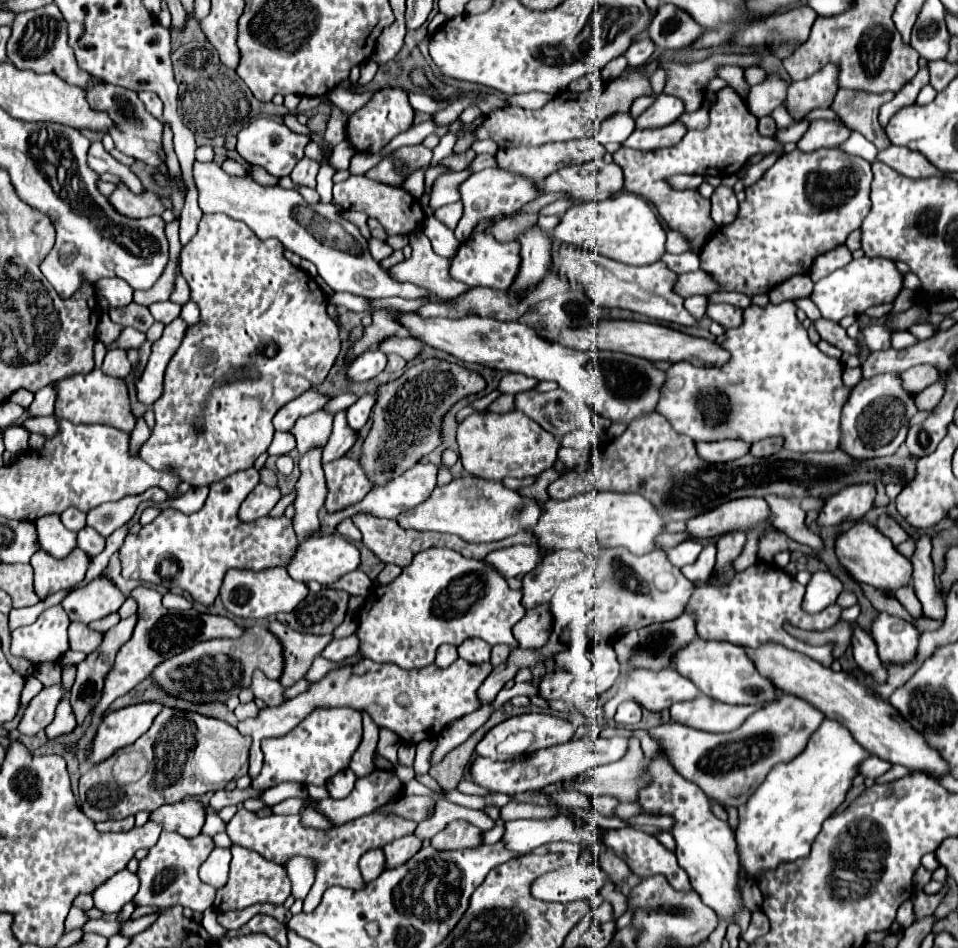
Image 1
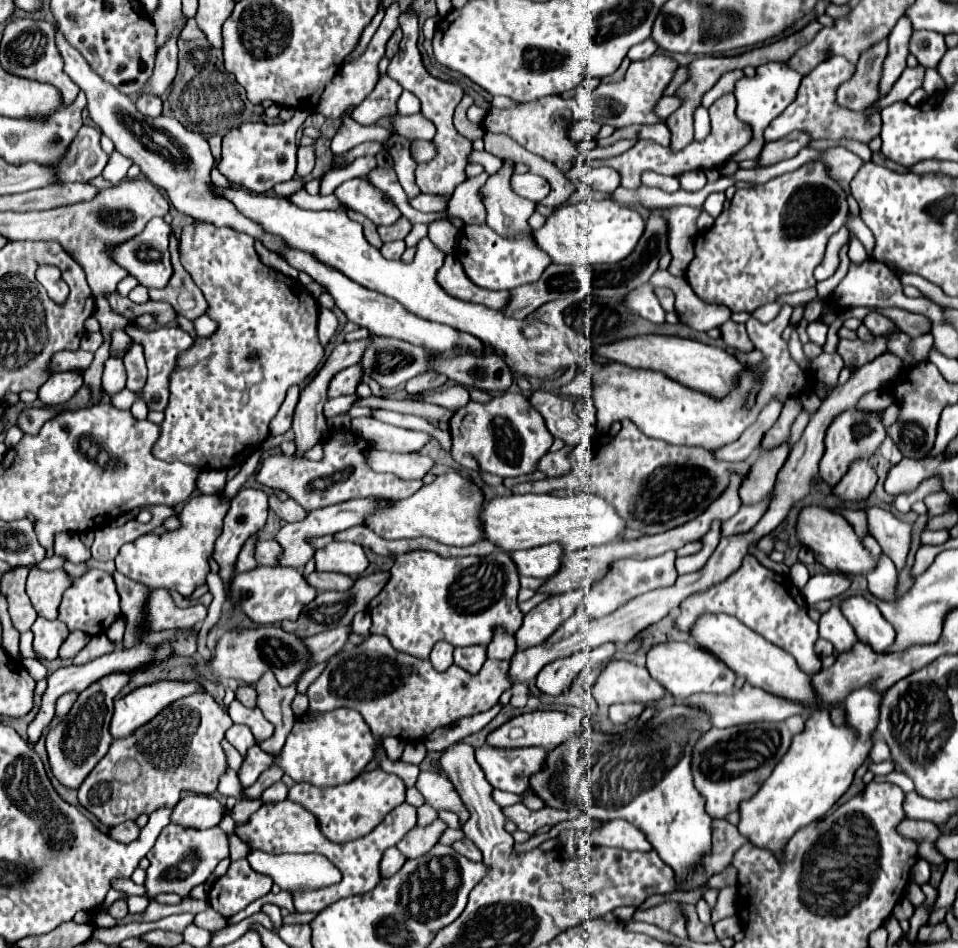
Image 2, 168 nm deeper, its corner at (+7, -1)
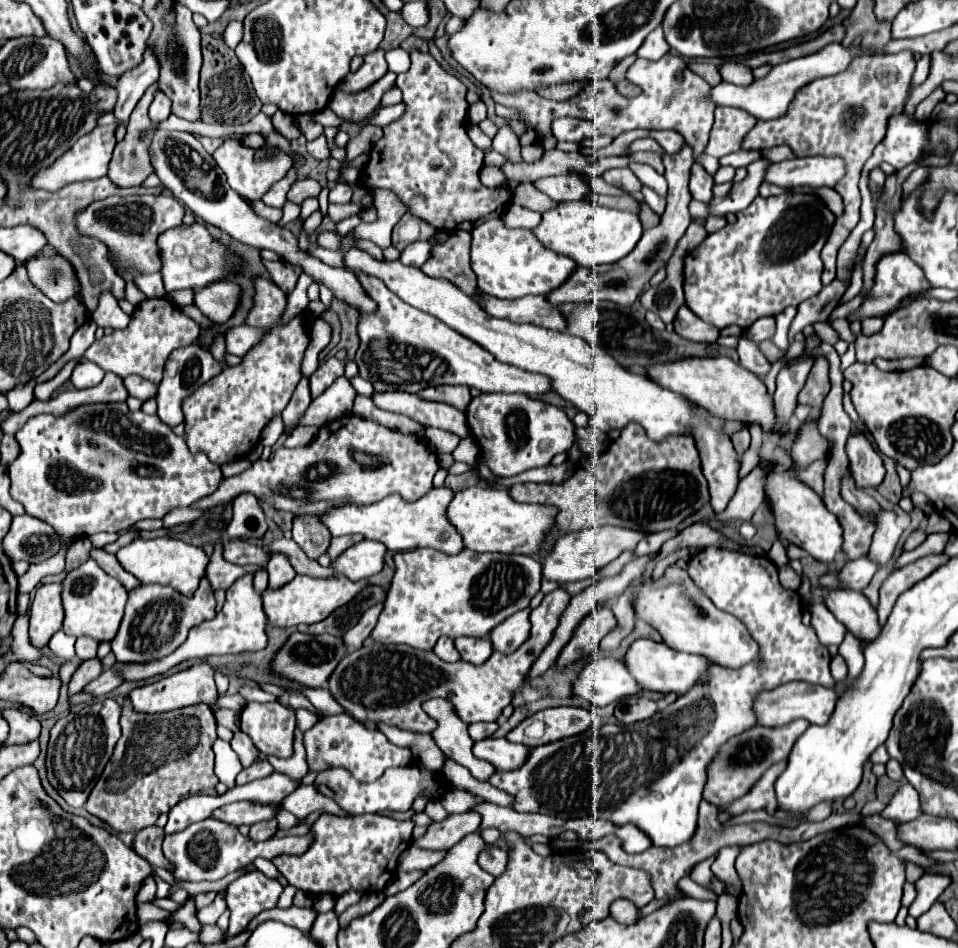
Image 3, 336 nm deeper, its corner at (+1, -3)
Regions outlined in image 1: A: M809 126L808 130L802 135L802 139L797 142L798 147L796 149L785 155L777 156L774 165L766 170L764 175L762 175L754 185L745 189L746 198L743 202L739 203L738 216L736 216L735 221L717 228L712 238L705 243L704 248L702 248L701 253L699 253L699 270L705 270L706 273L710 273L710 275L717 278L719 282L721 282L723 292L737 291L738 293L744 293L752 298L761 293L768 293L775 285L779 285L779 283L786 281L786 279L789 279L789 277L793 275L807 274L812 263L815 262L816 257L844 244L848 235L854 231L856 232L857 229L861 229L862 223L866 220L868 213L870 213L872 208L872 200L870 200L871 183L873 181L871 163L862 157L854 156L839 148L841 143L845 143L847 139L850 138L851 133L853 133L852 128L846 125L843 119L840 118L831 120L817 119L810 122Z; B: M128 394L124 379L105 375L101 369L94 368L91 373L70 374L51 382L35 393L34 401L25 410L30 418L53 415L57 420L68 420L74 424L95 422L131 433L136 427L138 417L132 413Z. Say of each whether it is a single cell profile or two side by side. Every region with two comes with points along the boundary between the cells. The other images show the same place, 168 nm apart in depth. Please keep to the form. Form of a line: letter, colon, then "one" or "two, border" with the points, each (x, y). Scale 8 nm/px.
A: two, border (838, 147), (820, 147), (810, 151), (797, 148)
B: two, border (51, 384), (50, 386), (54, 391), (55, 397), (53, 414)

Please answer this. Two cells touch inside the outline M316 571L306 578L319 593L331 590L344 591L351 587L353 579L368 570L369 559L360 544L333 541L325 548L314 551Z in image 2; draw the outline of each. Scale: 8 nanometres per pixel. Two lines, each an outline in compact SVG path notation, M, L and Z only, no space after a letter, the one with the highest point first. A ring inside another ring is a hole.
M335 539L325 548L314 551L314 560L316 571L336 572L352 579L364 575L369 566L369 559L363 546Z
M313 571L306 578L310 586L317 588L319 593L331 590L344 591L351 587L353 579L336 572Z

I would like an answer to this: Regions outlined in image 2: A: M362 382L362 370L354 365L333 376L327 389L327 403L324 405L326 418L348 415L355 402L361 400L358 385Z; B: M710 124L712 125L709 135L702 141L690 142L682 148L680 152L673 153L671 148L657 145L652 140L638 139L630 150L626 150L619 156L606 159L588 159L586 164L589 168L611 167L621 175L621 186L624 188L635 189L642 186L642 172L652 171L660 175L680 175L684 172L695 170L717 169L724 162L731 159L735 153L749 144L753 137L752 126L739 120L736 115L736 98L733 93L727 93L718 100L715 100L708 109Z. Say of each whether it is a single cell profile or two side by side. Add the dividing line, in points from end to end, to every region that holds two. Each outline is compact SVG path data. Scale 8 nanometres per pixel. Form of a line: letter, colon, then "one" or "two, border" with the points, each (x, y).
A: two, border (357, 392), (342, 395), (328, 399)
B: one

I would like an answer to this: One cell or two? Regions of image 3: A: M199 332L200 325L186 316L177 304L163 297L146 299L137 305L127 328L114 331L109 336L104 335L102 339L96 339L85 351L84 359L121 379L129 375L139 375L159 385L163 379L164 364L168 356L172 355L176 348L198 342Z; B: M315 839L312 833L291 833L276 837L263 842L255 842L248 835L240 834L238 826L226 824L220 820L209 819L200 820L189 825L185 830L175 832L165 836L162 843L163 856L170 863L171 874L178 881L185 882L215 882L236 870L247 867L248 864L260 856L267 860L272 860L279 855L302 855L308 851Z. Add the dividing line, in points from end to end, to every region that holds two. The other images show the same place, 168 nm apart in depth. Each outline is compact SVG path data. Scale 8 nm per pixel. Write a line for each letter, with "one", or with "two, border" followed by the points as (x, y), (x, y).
A: one
B: one

